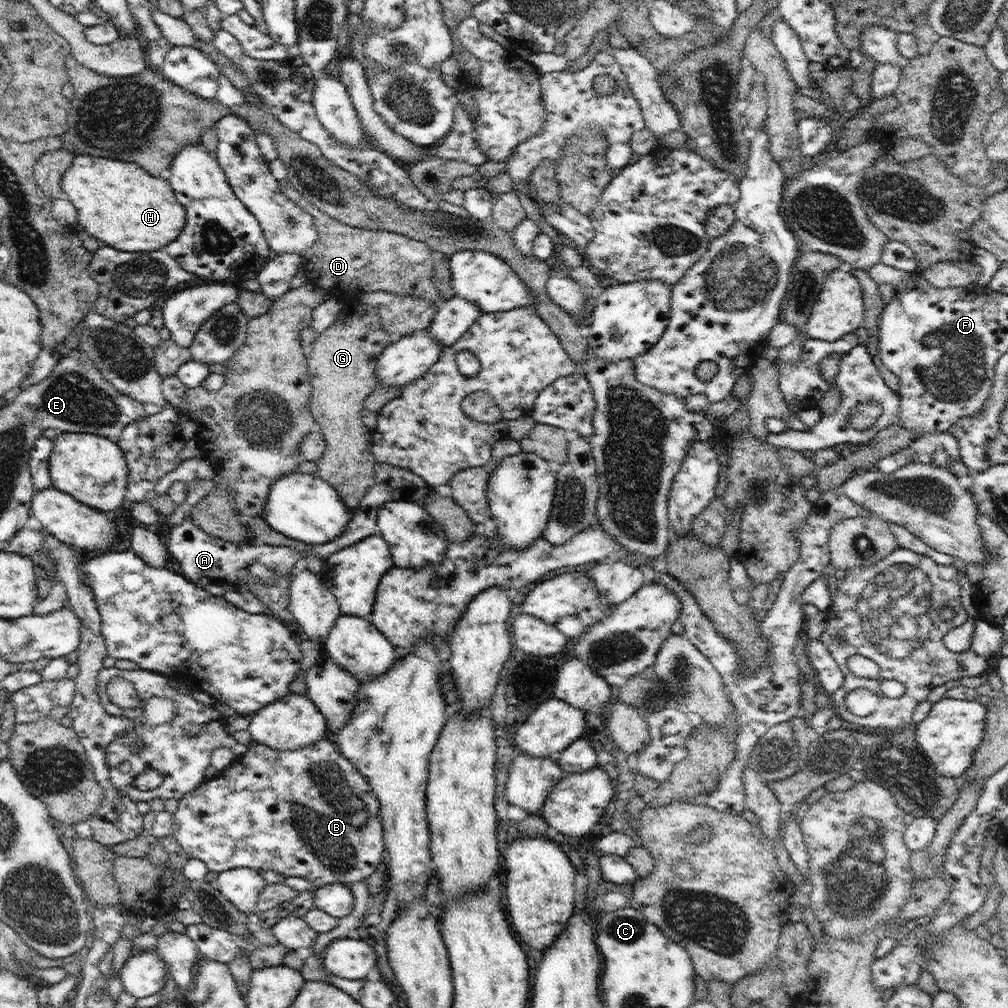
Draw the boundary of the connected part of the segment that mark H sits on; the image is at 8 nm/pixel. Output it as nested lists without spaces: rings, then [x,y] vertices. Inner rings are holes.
[[[76,156],[74,168],[70,166],[62,178],[62,188],[68,194],[70,202],[78,210],[78,222],[86,228],[88,234],[114,246],[123,252],[152,252],[164,250],[166,242],[176,240],[186,225],[187,212],[184,206],[174,198],[170,184],[162,178],[150,176],[146,170],[132,162],[118,162],[110,158],[92,158]]]

